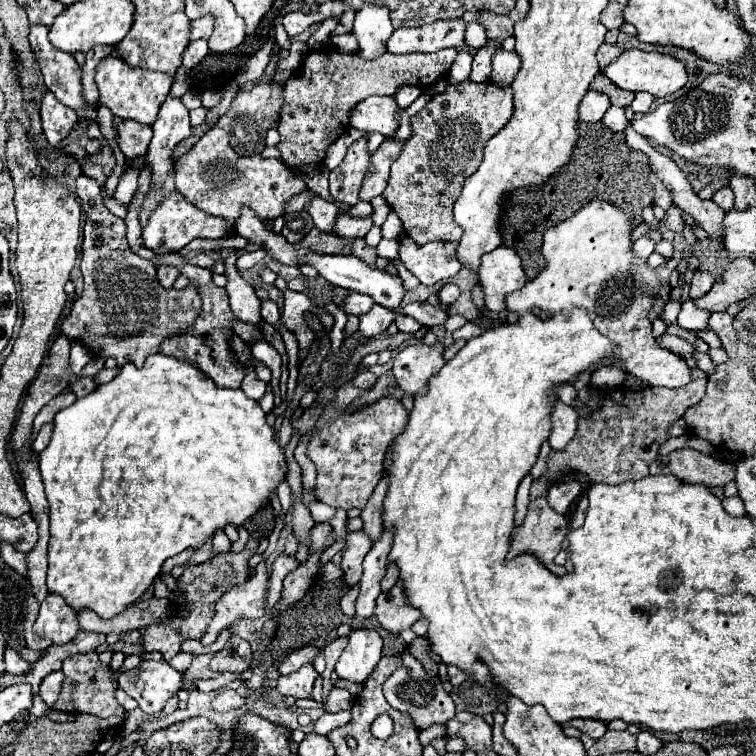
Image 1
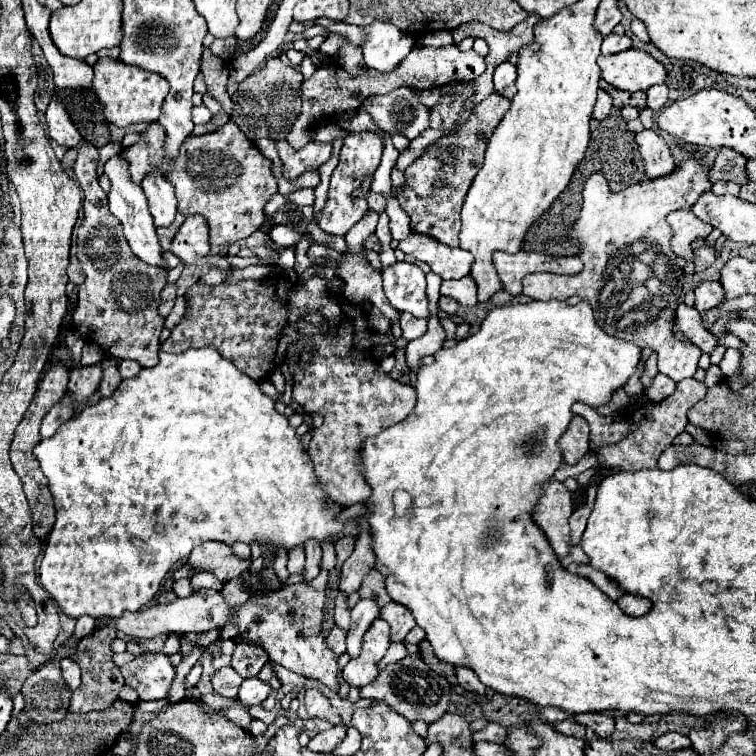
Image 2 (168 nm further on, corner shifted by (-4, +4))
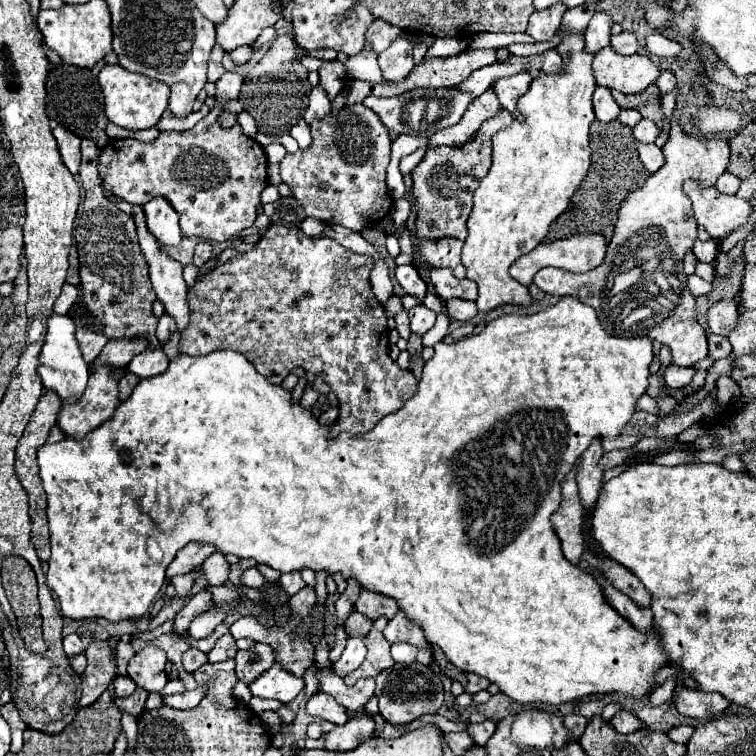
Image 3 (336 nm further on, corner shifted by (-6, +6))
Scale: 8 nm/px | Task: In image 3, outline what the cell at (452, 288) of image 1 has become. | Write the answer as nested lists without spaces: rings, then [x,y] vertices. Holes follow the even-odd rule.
[[[434,268],[430,272],[430,280],[434,284],[434,290],[436,294],[442,298],[442,300],[450,300],[450,298],[462,298],[462,300],[476,300],[476,284],[474,282],[468,282],[466,278],[464,280],[458,280],[454,278],[452,270],[448,268]]]

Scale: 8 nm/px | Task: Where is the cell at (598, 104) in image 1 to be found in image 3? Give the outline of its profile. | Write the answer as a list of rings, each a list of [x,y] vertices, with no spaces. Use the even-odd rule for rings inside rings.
[[[598,86],[592,100],[594,100],[596,118],[598,118],[600,122],[610,122],[610,120],[616,120],[616,118],[618,118],[620,106],[614,102],[614,98],[612,98],[612,94],[610,94],[608,88]]]

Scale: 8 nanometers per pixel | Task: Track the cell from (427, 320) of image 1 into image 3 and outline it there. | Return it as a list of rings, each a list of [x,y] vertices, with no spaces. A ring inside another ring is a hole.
[[[458,298],[448,300],[446,308],[448,308],[448,316],[452,320],[458,320],[458,322],[468,322],[478,314],[476,302],[470,302],[470,300],[458,300]]]

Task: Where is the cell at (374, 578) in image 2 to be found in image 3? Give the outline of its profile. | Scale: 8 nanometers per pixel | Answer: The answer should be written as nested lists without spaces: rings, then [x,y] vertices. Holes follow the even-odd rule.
[[[360,590],[360,598],[356,602],[356,610],[364,616],[368,616],[370,620],[376,620],[380,616],[386,618],[394,618],[396,612],[400,610],[396,600],[382,596],[378,592],[368,592],[368,590]]]

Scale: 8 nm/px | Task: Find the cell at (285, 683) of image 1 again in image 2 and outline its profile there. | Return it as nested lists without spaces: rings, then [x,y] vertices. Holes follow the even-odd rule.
[[[308,688],[306,694],[304,694],[304,704],[306,704],[310,716],[318,716],[318,718],[330,720],[332,724],[342,724],[342,718],[338,716],[338,712],[334,712],[334,710],[330,708],[328,698],[326,698],[320,690]]]

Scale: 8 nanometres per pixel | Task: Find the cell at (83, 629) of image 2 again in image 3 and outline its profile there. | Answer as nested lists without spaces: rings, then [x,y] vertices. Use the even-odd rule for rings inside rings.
[[[68,634],[68,636],[64,638],[64,652],[68,654],[68,656],[72,656],[72,654],[76,654],[76,652],[82,652],[82,650],[84,650],[84,646],[82,646],[78,634]]]

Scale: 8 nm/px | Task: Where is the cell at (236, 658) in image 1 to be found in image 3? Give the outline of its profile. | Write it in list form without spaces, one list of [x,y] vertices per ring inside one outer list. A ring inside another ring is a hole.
[[[256,644],[250,650],[238,650],[236,676],[244,684],[252,684],[274,662],[274,650],[268,644]]]

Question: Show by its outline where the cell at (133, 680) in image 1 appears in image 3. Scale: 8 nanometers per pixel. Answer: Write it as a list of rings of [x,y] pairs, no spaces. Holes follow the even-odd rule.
[[[146,646],[128,662],[128,676],[136,682],[138,688],[146,688],[148,692],[160,692],[168,682],[164,664],[166,652],[156,646]]]

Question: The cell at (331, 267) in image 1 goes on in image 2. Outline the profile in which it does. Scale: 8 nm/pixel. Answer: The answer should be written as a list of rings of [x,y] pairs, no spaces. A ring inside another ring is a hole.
[[[396,262],[382,270],[384,294],[398,312],[410,312],[416,318],[430,318],[426,280],[420,266],[410,262]]]

